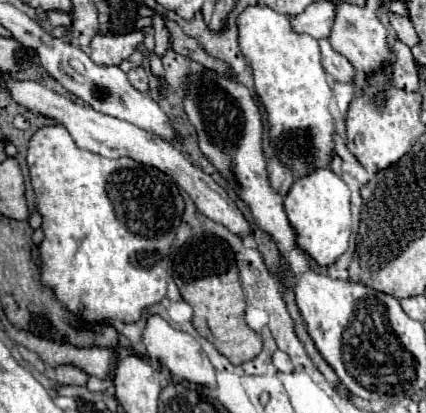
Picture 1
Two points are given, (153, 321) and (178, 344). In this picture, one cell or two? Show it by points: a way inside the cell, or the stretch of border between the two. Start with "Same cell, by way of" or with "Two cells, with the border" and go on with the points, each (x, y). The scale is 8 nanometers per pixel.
Same cell, by way of (166, 333)

